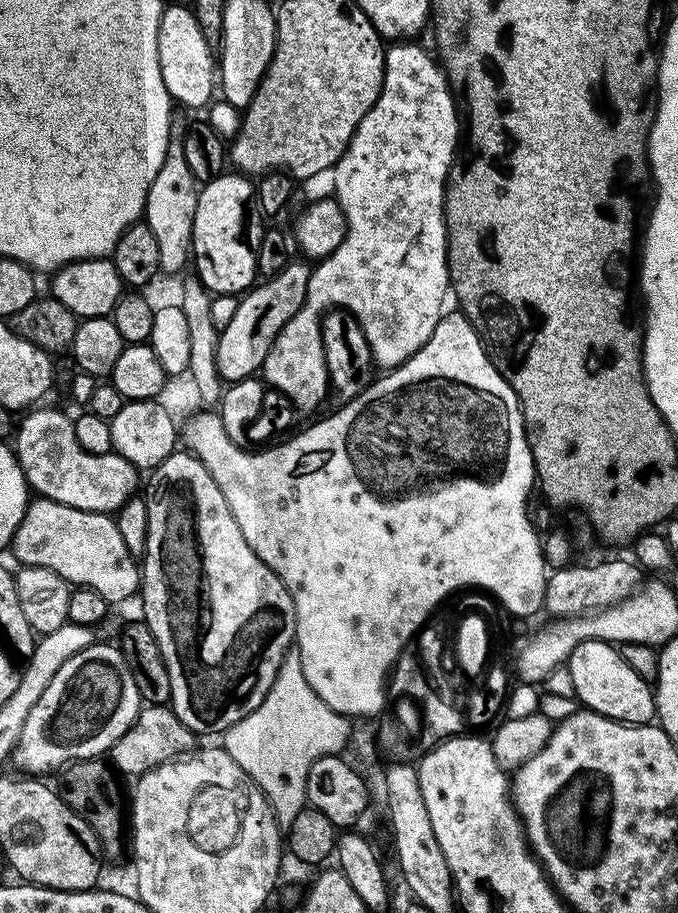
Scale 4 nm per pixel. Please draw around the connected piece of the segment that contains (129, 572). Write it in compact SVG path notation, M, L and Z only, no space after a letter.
M37 497L24 509L22 522L17 526L16 533L12 536L10 552L20 559L21 565L42 566L51 568L62 577L65 583L92 589L97 595L109 604L122 602L134 595L140 588L140 570L137 563L128 556L124 538L114 519L107 513L98 513L78 510L76 507L66 507L62 502L54 502L44 497Z

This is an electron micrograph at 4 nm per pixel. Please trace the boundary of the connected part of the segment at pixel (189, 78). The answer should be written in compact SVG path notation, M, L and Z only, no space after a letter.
M172 4L163 9L160 14L160 29L158 30L158 62L162 70L162 82L166 82L168 95L177 105L185 104L188 108L200 108L213 99L214 89L218 84L218 72L214 67L214 48L202 34L196 16L191 7Z

